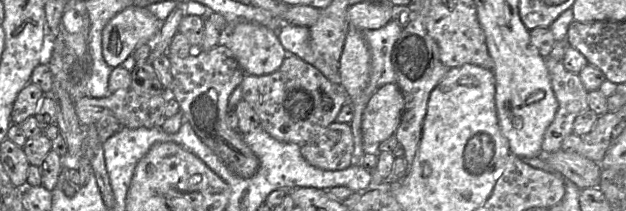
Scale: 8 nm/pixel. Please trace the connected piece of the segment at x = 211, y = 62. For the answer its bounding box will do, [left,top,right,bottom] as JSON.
[168,43,259,179]

